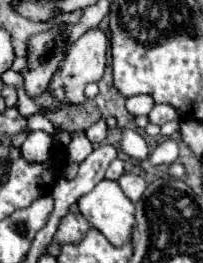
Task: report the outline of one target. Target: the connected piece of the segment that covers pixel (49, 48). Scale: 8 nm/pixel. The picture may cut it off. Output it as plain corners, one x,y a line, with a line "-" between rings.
59,24
27,42
27,66
19,72
23,76
25,92
29,98
43,94
59,70
59,62
69,52
69,26

